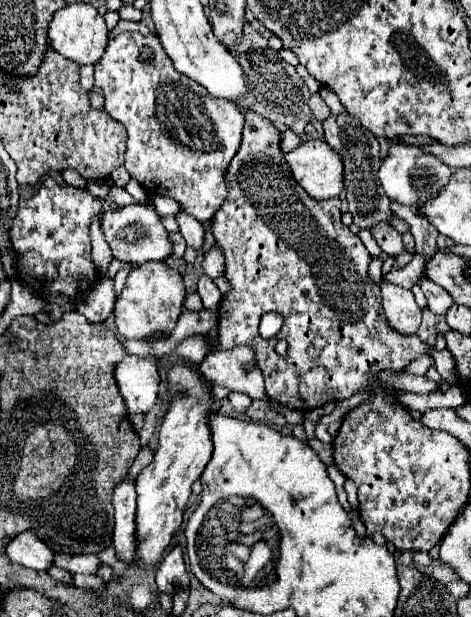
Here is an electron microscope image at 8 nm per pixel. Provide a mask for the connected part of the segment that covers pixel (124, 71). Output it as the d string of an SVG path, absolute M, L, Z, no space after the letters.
M119 21L117 27L109 33L109 41L105 47L103 57L95 63L95 87L99 87L103 91L105 97L105 111L119 123L125 125L129 139L127 139L127 153L125 153L125 169L129 171L129 175L133 179L139 181L139 185L149 193L149 195L165 195L171 197L175 201L181 203L181 207L185 209L185 213L193 215L195 219L199 219L201 223L211 219L219 207L225 203L227 199L227 185L225 185L225 173L229 167L229 161L233 159L233 155L237 153L239 145L241 145L241 131L245 125L243 115L239 113L239 109L235 105L231 105L229 101L215 101L213 97L209 97L209 93L205 93L205 89L201 85L195 85L189 77L177 73L171 65L171 59L167 57L167 53L163 51L163 47L159 45L159 37L155 37L155 33L151 33L143 23L135 23L135 21Z

